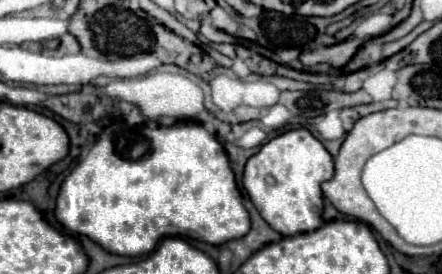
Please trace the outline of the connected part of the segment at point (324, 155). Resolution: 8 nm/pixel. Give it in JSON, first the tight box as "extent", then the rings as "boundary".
{"extent":[244,128,334,236],"boundary":[[[306,128],[288,130],[264,144],[244,168],[244,188],[260,216],[282,236],[296,236],[316,230],[322,224],[320,184],[334,176],[334,162],[328,150]]]}

